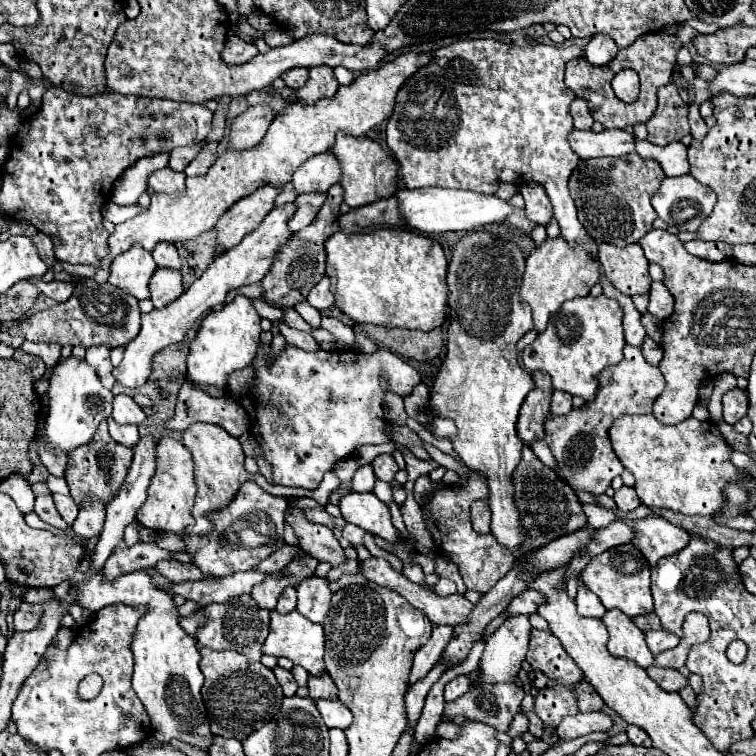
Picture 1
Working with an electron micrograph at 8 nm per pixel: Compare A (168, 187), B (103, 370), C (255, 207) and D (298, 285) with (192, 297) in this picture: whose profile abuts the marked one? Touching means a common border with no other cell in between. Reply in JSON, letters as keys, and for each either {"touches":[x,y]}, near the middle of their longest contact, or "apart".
{"A":"apart","B":{"touches":[113,375]},"C":{"touches":[248,232]},"D":{"touches":[273,256]}}

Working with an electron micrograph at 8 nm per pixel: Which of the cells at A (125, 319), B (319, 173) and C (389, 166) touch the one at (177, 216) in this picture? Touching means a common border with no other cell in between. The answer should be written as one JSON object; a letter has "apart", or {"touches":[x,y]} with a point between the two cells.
{"A":{"touches":[98,282]},"B":{"touches":[307,160]},"C":{"touches":[347,134]}}

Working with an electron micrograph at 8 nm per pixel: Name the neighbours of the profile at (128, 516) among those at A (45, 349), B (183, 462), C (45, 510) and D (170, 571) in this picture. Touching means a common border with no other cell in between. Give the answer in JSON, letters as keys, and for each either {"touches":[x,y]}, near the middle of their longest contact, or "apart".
{"A":"apart","B":{"touches":[150,482]},"C":"apart","D":"apart"}

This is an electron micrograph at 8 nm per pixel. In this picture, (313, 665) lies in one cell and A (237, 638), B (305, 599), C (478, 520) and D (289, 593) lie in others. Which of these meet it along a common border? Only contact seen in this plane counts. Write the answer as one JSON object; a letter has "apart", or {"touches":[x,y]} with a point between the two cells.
{"A":{"touches":[267,633]},"B":{"touches":[307,618]},"C":"apart","D":{"touches":[284,613]}}

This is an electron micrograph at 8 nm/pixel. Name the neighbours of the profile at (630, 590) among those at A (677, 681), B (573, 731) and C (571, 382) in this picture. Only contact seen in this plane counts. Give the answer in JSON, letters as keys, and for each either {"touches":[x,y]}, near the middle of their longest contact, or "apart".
{"A":"apart","B":"apart","C":"apart"}

